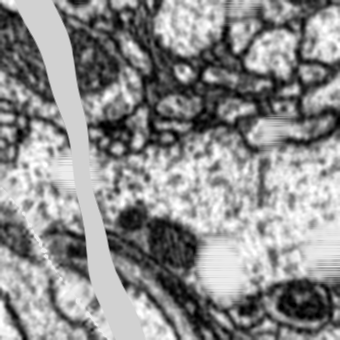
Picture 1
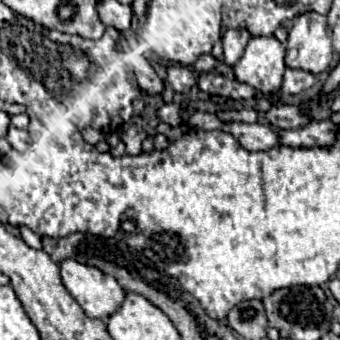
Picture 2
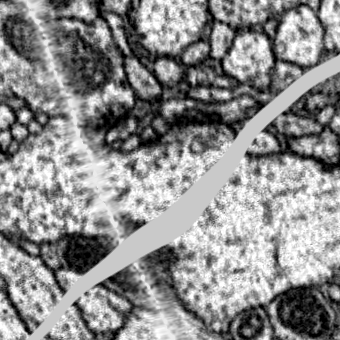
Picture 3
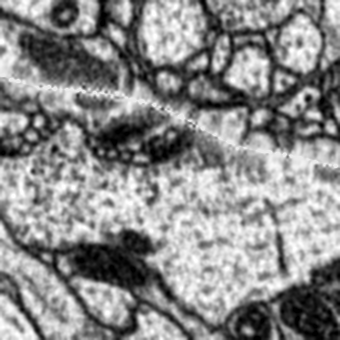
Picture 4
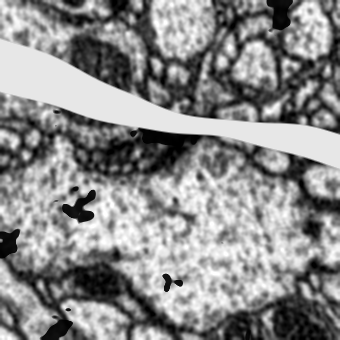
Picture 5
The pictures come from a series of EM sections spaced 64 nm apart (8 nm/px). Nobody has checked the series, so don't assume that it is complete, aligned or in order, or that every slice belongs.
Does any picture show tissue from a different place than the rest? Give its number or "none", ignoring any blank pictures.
none

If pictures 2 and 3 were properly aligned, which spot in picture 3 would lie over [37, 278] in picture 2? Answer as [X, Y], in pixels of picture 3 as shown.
[31, 282]

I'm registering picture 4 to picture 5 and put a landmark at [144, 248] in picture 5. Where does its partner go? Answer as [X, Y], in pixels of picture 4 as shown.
[153, 237]

